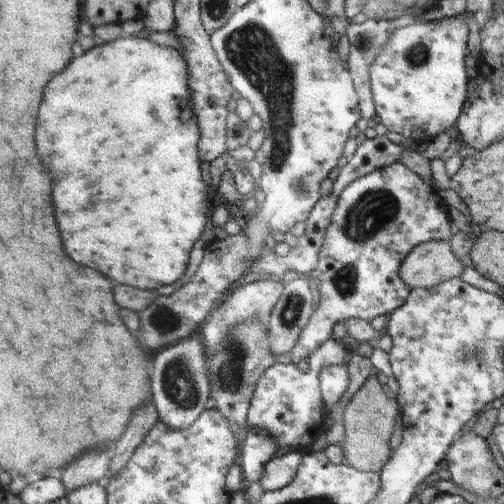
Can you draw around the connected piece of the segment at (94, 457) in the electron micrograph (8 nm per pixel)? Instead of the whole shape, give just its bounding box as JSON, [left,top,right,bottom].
[61,452,113,498]

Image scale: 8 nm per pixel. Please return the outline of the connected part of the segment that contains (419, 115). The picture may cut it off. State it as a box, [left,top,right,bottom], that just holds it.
[370,12,473,144]

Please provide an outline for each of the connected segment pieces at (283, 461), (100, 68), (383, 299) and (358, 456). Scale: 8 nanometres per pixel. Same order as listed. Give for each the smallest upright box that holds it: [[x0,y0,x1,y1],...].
[[259,451,303,491],[38,33,211,290],[288,163,452,365],[340,373,401,473]]

